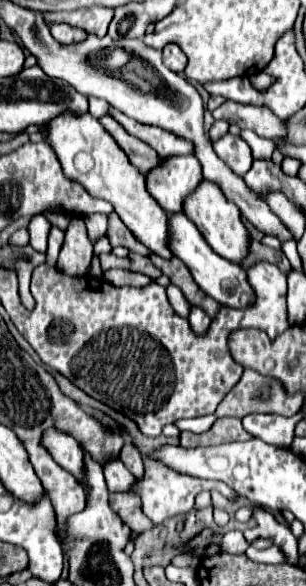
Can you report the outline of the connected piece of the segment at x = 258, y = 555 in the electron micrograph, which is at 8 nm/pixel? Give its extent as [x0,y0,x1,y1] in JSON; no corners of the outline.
[245,546,285,564]

